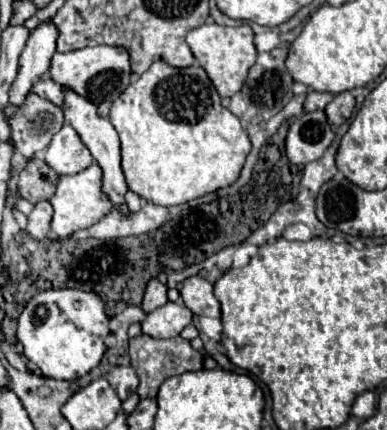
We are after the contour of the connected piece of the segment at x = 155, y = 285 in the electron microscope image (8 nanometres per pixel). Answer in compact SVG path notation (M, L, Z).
M149 280L147 290L145 290L145 298L141 304L143 312L149 314L163 304L167 304L167 286L163 286L159 280Z

